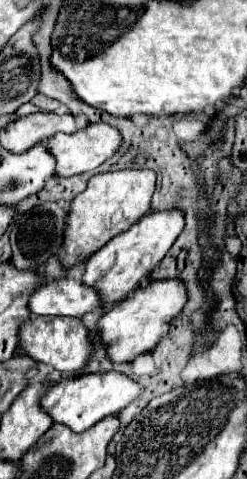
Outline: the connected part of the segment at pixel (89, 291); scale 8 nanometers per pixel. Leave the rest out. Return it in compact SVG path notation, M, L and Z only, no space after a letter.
M58 279L58 281L48 281L44 283L44 287L40 287L38 291L34 291L34 295L30 295L30 311L34 311L34 315L66 315L66 317L84 317L88 313L104 313L108 311L108 307L104 307L102 295L94 289L88 287L80 281L72 281L72 279Z

